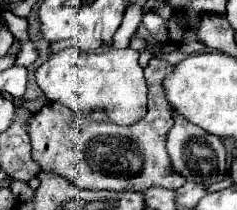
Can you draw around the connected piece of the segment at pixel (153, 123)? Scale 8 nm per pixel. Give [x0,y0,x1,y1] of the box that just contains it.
[28,58,186,192]

